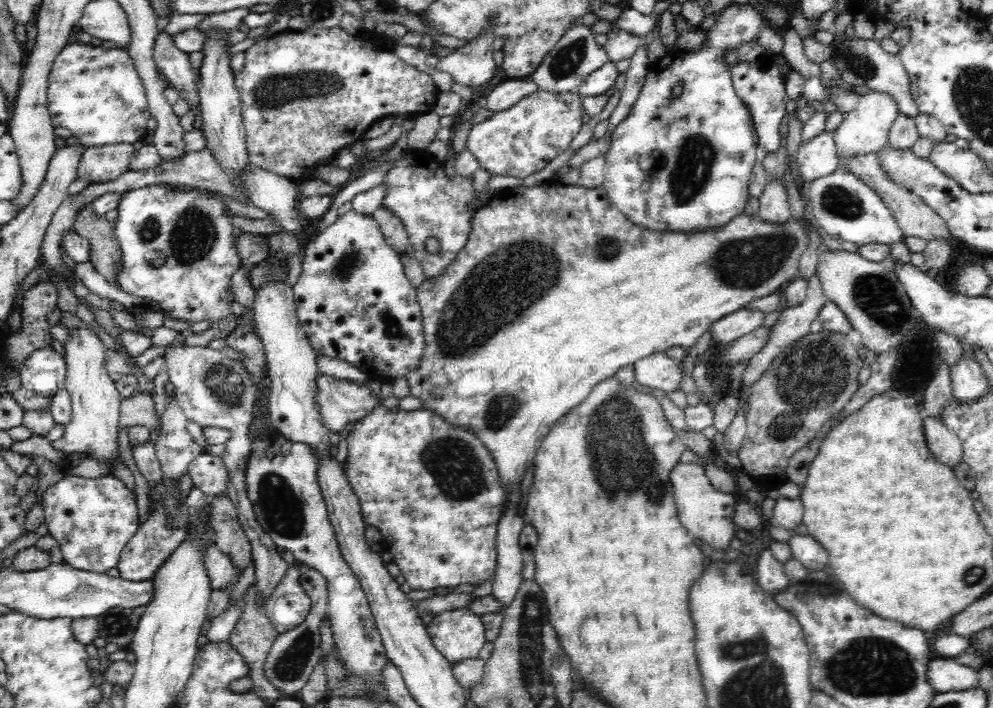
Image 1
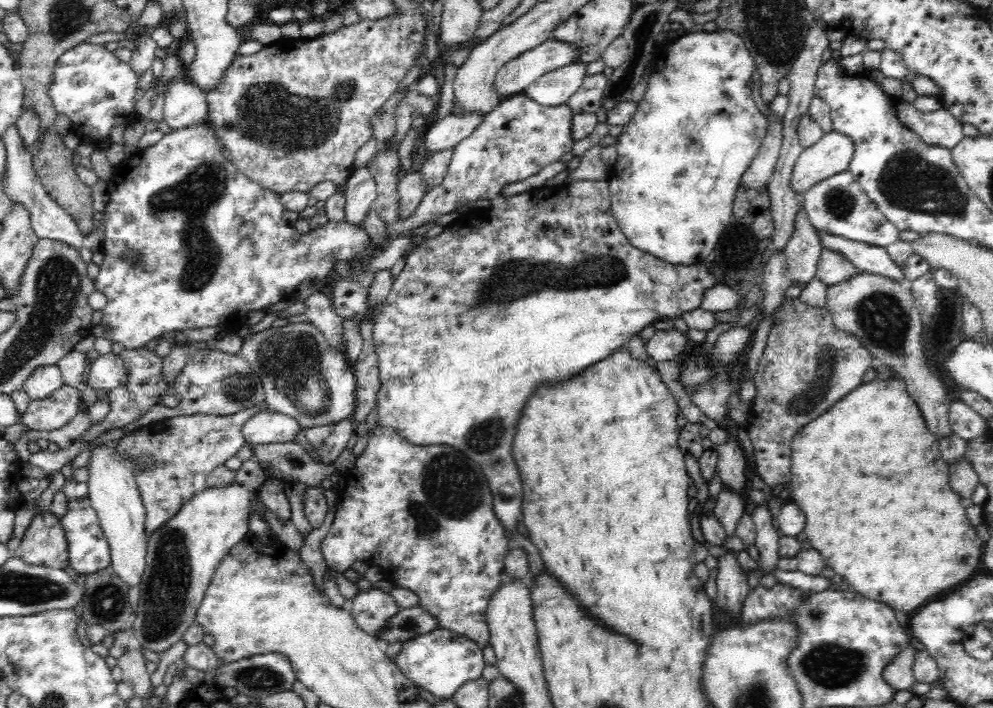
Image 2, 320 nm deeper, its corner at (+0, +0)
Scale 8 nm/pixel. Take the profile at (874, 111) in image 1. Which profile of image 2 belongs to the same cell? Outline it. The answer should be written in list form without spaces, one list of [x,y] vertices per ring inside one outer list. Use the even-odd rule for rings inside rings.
[[[834,131],[823,134],[813,146],[803,149],[794,162],[790,189],[802,197],[817,182],[848,170],[852,152],[853,143],[844,134]]]

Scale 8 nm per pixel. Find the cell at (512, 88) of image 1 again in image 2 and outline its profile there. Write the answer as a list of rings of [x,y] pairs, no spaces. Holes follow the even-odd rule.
[[[451,112],[441,121],[430,123],[424,132],[424,150],[431,155],[453,149],[464,140],[464,138],[468,138],[468,136],[472,134],[478,124],[482,122],[483,117],[482,113],[464,113],[456,115],[456,113]]]

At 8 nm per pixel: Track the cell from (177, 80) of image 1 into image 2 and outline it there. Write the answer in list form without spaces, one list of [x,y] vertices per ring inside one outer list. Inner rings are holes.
[[[186,76],[165,85],[162,110],[162,120],[172,131],[187,128],[194,122],[210,122],[204,92]]]

